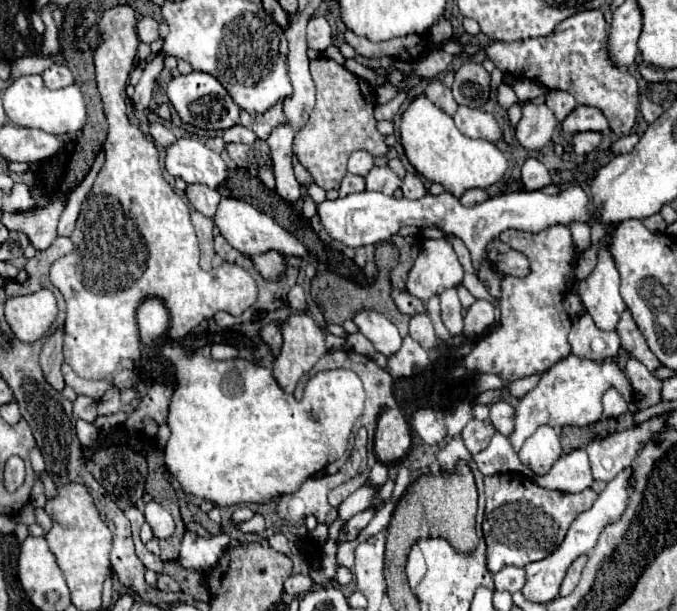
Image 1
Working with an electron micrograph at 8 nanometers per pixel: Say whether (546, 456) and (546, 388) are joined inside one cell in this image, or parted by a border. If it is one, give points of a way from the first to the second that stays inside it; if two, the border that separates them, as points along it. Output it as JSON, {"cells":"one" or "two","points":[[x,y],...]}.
{"cells":"two","points":[[518,453],[523,443],[539,427],[549,425],[549,427],[559,429]]}

